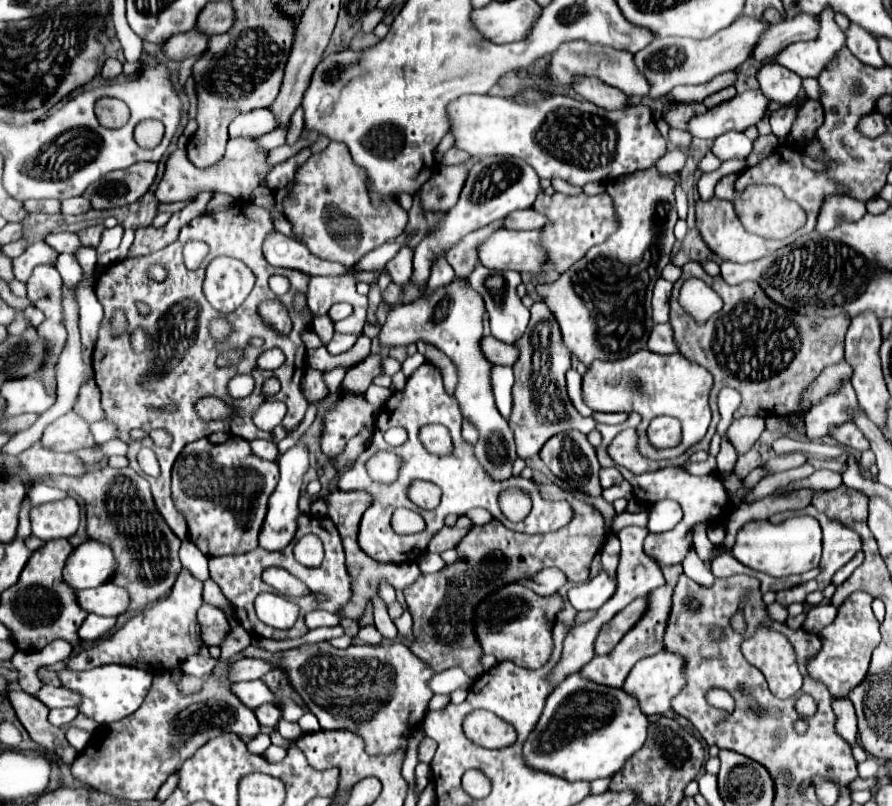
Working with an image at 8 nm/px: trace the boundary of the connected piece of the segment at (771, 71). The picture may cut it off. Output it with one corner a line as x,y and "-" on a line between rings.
775,62
763,64
756,73
756,79
764,95
782,105
794,103
802,89
802,77

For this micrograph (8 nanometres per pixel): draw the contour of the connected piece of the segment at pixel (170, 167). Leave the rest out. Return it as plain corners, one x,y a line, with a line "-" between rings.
230,139
230,145
222,157
222,161
218,161
214,167
206,167
206,169
198,169
186,156
185,149
176,149
166,163
166,173
162,177
162,181
158,183
154,195
158,199
158,203
172,203
172,201
184,201
184,199
192,199
198,193
230,193
234,195
238,201
246,201
250,199
250,193
256,189
258,185
258,173
268,173
266,167
266,151
258,151
258,145
254,143
254,139

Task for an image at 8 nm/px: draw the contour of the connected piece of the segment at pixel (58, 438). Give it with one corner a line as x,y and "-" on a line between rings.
74,411
48,425
40,437
40,443
52,451
76,451
94,447
90,425
84,419
78,419

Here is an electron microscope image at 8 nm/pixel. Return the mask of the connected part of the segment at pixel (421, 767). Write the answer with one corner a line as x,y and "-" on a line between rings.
419,762
415,772
418,774
418,788
424,789
432,779
430,765

